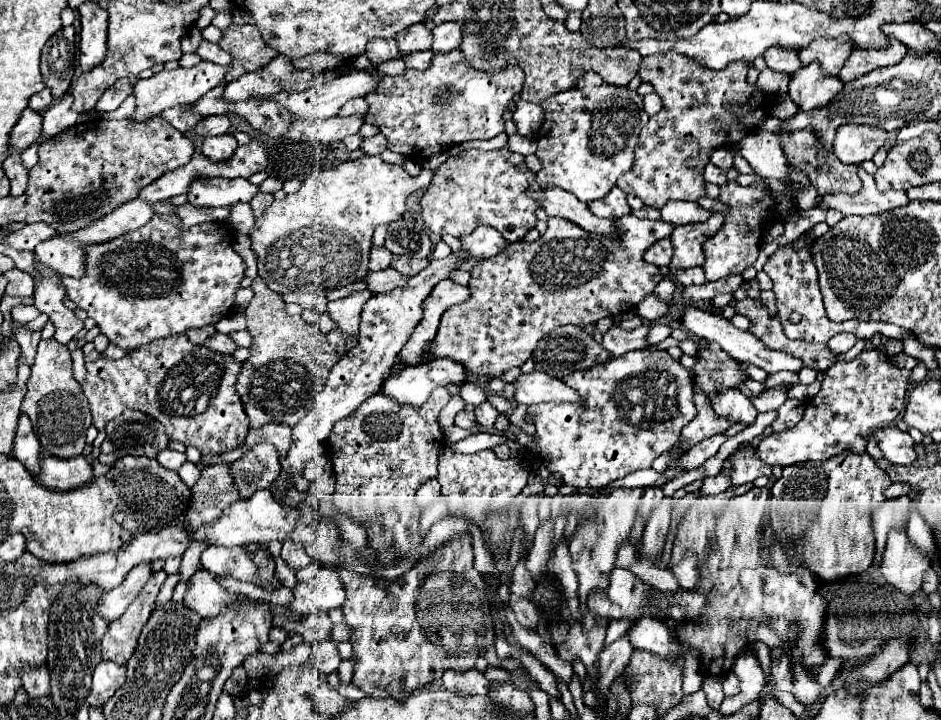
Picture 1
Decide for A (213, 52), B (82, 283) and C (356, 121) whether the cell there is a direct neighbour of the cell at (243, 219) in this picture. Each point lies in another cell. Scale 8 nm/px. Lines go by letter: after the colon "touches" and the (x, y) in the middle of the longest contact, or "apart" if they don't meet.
A: apart
B: touches (229, 226)
C: apart

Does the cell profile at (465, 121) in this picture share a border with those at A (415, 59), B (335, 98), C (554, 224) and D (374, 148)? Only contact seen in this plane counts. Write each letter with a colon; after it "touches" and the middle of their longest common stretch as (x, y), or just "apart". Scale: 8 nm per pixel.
A: touches (422, 69)
B: touches (373, 90)
C: apart
D: touches (385, 138)

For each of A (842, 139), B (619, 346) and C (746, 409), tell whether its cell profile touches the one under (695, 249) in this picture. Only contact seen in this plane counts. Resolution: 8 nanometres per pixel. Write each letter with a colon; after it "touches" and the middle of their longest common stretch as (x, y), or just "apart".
A: apart
B: apart
C: apart

